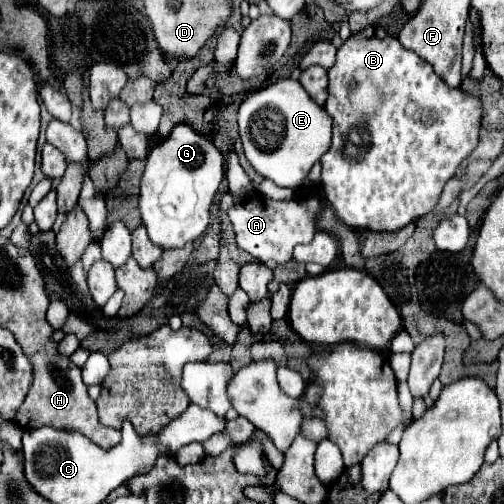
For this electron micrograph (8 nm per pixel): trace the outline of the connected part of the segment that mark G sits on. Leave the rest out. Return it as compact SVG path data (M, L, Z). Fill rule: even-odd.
M180 123L172 129L172 133L162 139L146 159L146 171L140 185L140 215L142 223L148 229L148 237L162 249L184 247L188 241L194 241L210 223L210 207L212 199L218 191L218 185L224 179L224 155L212 143L212 139L204 133L196 133L188 123Z

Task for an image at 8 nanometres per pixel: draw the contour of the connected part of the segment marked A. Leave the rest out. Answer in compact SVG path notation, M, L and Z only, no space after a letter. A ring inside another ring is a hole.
M252 195L248 199L238 201L232 209L226 211L240 249L248 251L252 257L262 261L266 267L276 267L292 259L292 249L298 243L310 243L318 231L316 221L322 211L322 203L318 197L308 197L302 201L272 201L268 197Z

